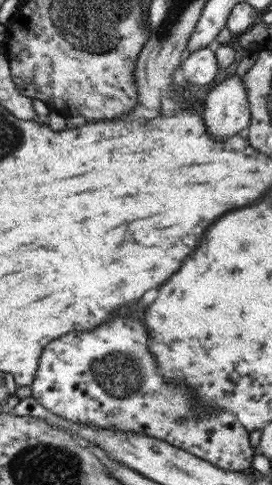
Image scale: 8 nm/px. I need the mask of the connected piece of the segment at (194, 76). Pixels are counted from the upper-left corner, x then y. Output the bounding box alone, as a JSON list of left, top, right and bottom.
[180,45,219,89]

